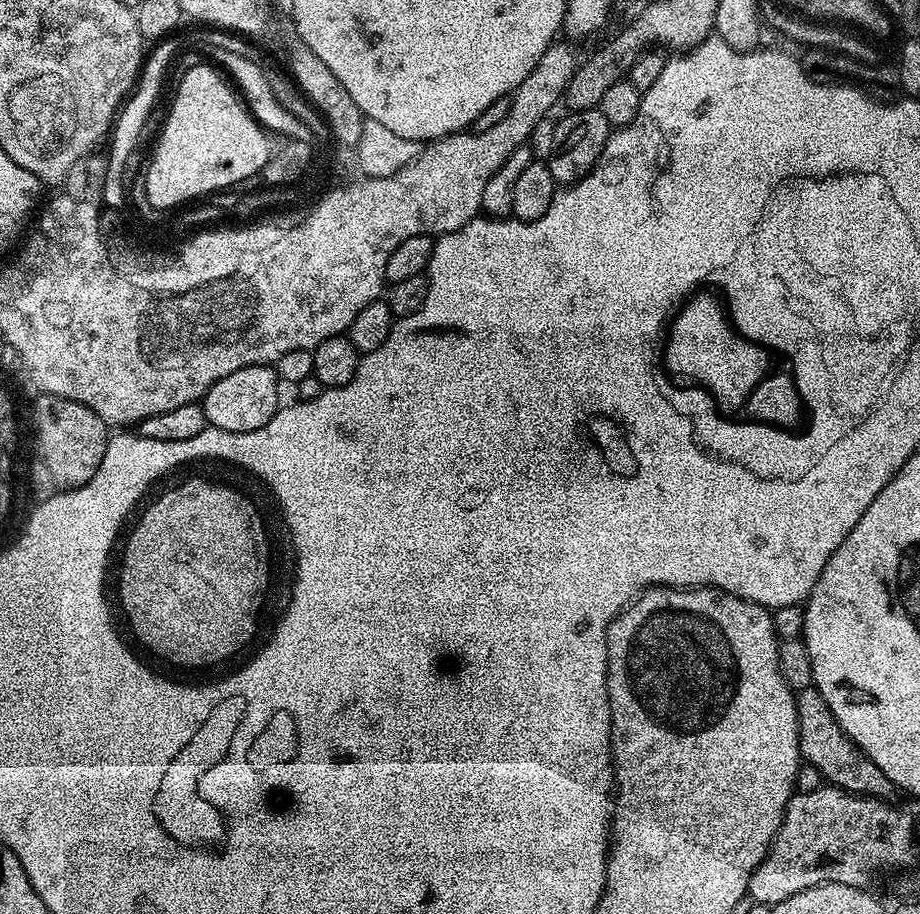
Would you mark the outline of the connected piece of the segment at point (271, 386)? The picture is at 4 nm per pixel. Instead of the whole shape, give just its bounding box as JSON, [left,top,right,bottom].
[202,364,282,432]

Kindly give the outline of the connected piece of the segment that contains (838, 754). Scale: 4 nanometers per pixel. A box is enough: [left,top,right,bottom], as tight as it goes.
[795,686,893,798]

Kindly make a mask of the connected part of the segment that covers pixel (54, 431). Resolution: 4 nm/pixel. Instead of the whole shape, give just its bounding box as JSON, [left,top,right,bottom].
[34,394,110,485]

